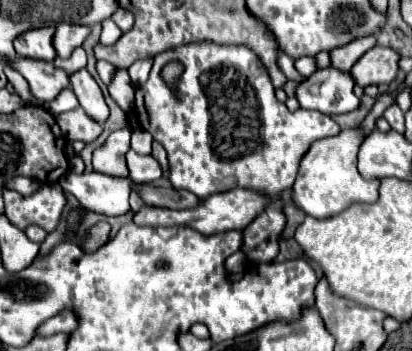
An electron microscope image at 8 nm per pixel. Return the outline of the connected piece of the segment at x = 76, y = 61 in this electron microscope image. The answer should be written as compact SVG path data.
M76 48L68 60L56 58L54 64L56 64L58 68L66 70L68 74L72 74L72 72L76 72L78 68L84 68L84 66L88 64L88 56L86 56L86 50L84 50L84 48Z

